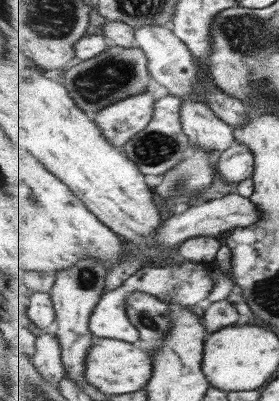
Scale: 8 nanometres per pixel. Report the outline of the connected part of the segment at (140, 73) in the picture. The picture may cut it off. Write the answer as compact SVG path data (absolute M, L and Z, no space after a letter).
M111 45L98 57L81 61L60 76L67 88L72 89L70 93L76 104L86 113L88 111L98 113L118 101L148 90L150 77L153 76L148 69L148 57L145 51L140 47L120 47L120 45Z

